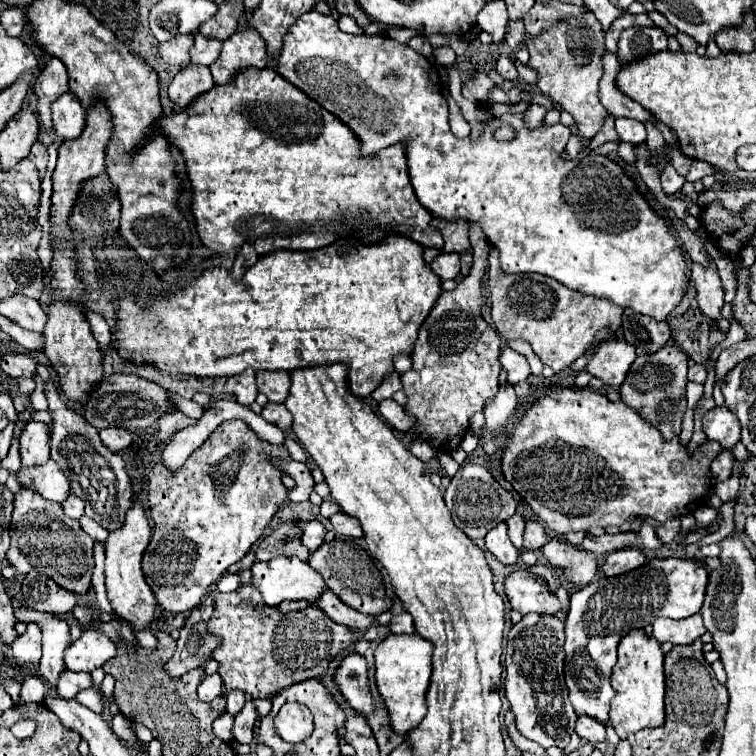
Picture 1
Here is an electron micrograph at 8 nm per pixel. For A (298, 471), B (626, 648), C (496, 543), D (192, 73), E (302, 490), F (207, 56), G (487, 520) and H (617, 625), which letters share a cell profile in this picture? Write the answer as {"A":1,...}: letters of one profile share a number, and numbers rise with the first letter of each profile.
{"A":1,"B":2,"C":3,"D":4,"E":1,"F":5,"G":6,"H":7}

